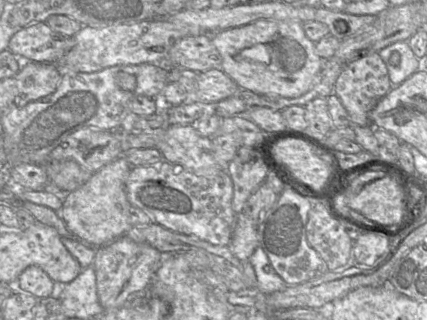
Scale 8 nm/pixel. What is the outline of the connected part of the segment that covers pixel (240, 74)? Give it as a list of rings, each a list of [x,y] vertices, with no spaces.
[[[259,19],[252,23],[215,32],[211,39],[219,51],[221,69],[242,90],[267,96],[296,98],[308,92],[319,77],[323,60],[315,51],[315,43],[305,34],[303,24],[298,21]]]

